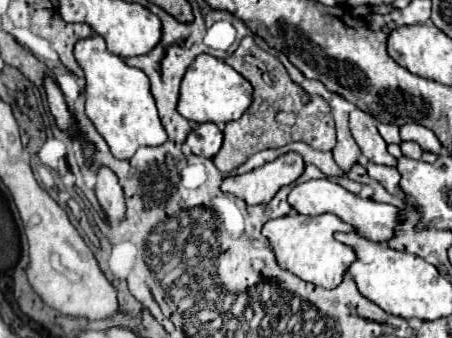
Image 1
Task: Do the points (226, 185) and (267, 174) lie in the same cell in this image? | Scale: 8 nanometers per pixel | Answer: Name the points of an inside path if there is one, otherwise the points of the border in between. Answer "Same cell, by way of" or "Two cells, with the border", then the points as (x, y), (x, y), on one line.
Same cell, by way of (247, 180)

